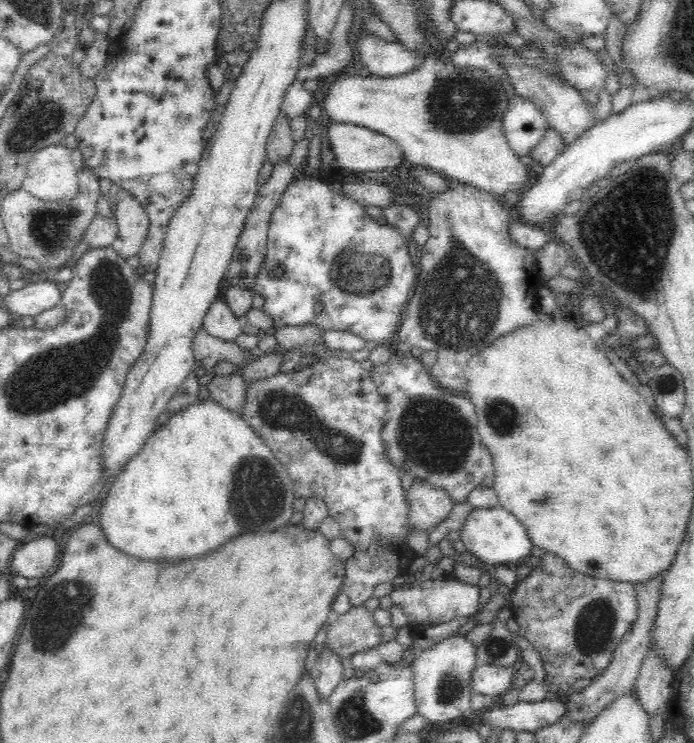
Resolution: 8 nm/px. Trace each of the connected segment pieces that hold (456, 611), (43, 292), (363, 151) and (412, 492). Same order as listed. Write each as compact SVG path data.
M416 579L412 580L409 585L396 586L389 595L393 604L401 606L411 628L416 625L422 625L428 629L435 625L448 623L453 618L460 618L460 616L470 617L480 610L478 603L480 589L478 586L470 586L463 582L458 582L456 579Z
M38 281L28 283L20 290L11 291L4 300L5 309L18 319L34 317L61 304L62 290L55 282Z
M331 123L328 126L325 138L330 142L330 151L334 153L334 159L338 163L338 167L354 170L356 174L398 167L404 160L400 148L390 137L363 126Z
M414 477L414 483L407 490L410 506L410 520L416 530L435 529L449 516L453 506L452 498L440 487L428 485L425 480Z

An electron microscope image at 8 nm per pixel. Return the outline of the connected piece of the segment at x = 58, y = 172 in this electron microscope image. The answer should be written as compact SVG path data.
M63 143L42 148L34 154L21 187L42 200L70 200L79 193L78 170Z

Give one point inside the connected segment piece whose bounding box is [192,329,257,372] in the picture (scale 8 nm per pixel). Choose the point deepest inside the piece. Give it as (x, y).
(209, 350)

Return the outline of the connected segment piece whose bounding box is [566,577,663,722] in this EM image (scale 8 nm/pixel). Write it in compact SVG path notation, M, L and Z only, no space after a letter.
M654 577L651 581L646 581L643 585L636 585L637 592L637 614L636 624L632 630L622 638L622 641L616 647L610 664L602 674L592 679L592 683L582 689L580 692L569 692L567 705L567 715L574 722L593 721L601 710L604 710L611 702L614 702L619 696L630 691L637 679L641 664L647 655L648 646L650 646L650 634L653 628L653 619L656 618L656 602L660 598L660 588L663 577Z

